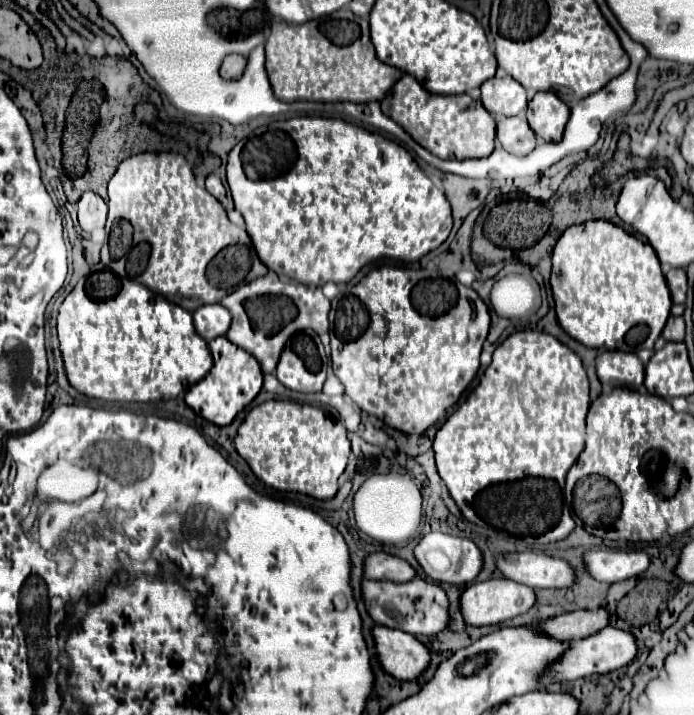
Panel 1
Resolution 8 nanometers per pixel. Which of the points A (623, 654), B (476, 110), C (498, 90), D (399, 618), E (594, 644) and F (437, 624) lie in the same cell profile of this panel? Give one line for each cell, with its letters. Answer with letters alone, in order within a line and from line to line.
A E
B
C
D F

